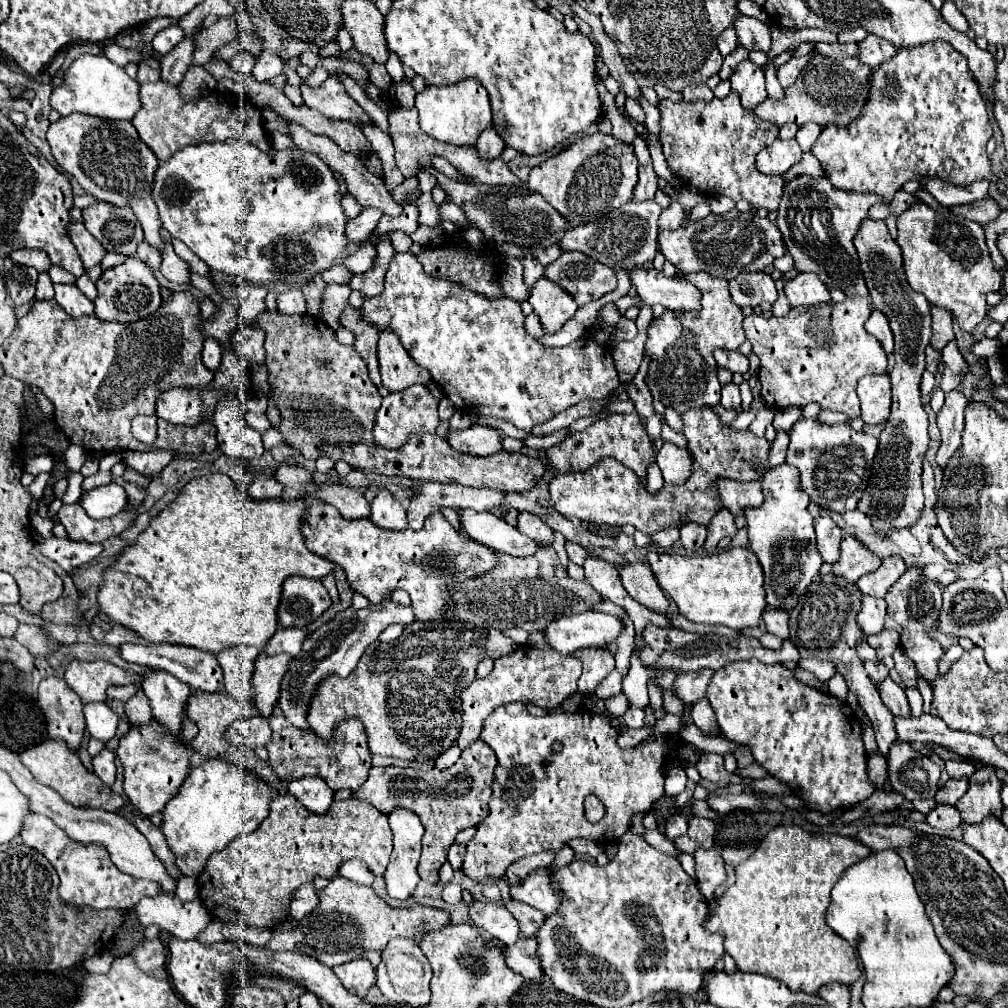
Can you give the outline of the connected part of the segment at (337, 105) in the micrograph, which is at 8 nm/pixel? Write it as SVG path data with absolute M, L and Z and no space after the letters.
M328 78L318 88L310 88L310 86L302 84L302 98L308 108L314 108L328 118L348 120L356 126L374 124L372 118L360 108L360 104L356 100L352 100L348 96L346 88L336 78Z

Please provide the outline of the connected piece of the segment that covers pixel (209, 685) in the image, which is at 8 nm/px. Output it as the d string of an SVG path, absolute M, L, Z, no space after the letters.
M122 644L120 648L122 648L120 654L122 654L122 658L126 658L126 662L144 664L154 670L170 672L178 680L186 682L192 690L202 690L202 692L220 692L222 690L222 684L224 684L222 668L220 668L216 656L212 656L212 652L196 652L194 648L176 648L172 644L164 644L164 646L160 644L160 648L148 648L148 646L140 646L140 644Z

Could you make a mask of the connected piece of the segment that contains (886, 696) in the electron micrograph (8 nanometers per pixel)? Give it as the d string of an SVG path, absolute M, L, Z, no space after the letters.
M886 678L886 680L882 680L878 684L878 694L880 694L882 702L892 710L894 716L902 716L902 718L910 716L906 694L904 694L904 690L892 678Z

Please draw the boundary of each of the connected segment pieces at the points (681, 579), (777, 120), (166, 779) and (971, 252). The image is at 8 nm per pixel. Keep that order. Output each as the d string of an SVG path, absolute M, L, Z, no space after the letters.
M730 548L712 556L680 556L648 552L648 564L660 588L670 594L678 612L696 624L724 624L732 630L754 628L766 608L764 572L748 548Z
M814 54L814 58L810 58L808 66L804 68L804 72L800 72L796 84L792 88L786 88L784 100L776 102L772 98L766 98L764 104L756 108L756 114L762 120L774 122L776 126L784 126L786 122L796 122L798 126L806 122L816 122L820 128L828 124L846 126L862 114L862 108L870 92L870 76L872 76L872 68L862 64L858 58L832 60Z
M156 722L130 728L130 732L120 738L116 756L120 758L120 764L124 768L124 780L122 780L124 792L128 800L136 806L136 810L140 810L146 816L154 812L162 812L168 800L176 796L174 792L184 782L184 776L188 776L192 754L196 752L192 752L186 746L186 742L176 740L174 736L168 736L164 728L160 728L160 724Z
M918 200L898 216L896 242L904 254L904 270L908 276L908 284L916 292L922 292L932 306L948 310L954 316L956 324L966 332L970 332L978 322L984 320L988 310L986 294L998 292L1002 288L1002 274L994 268L994 262L990 258L990 250L984 238L984 226L962 216L944 216L944 220L940 220L940 214L936 210Z

